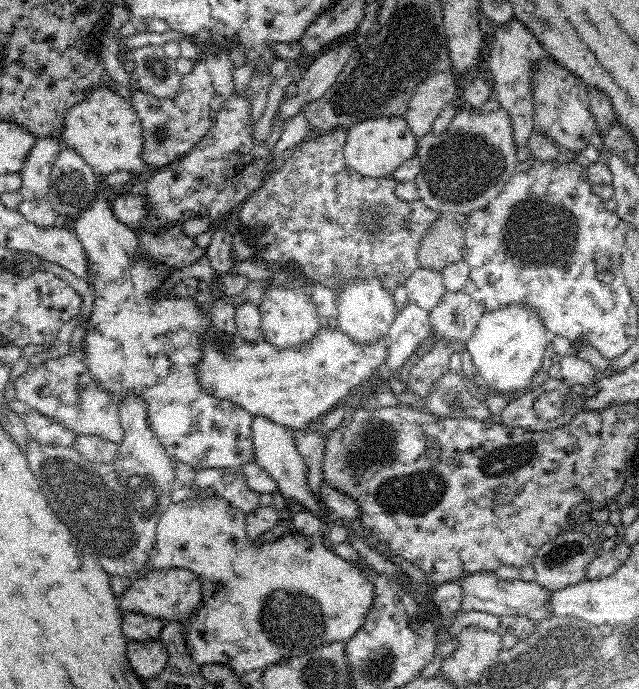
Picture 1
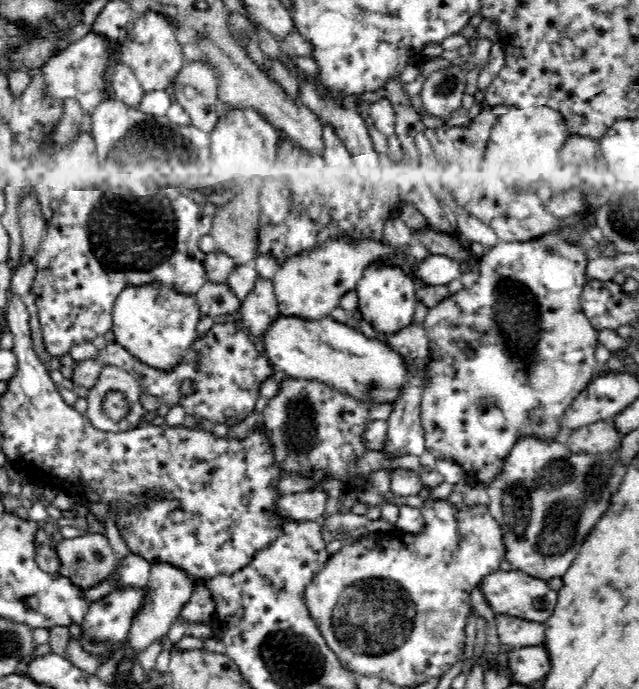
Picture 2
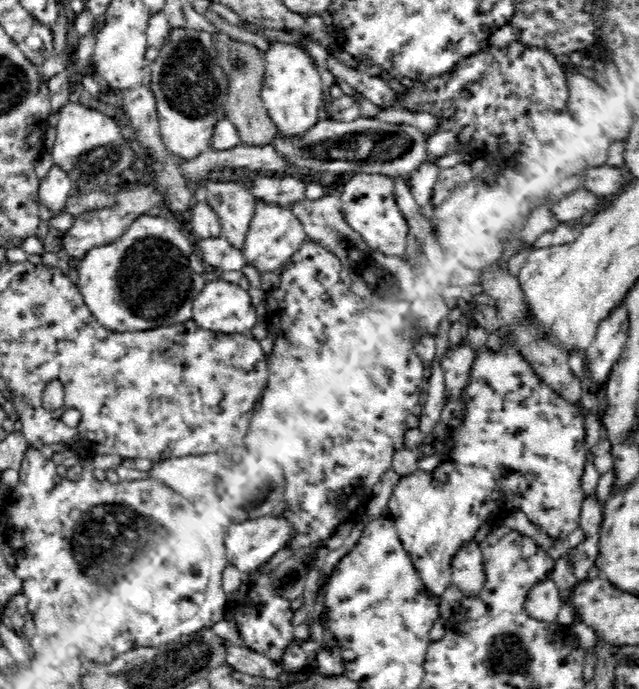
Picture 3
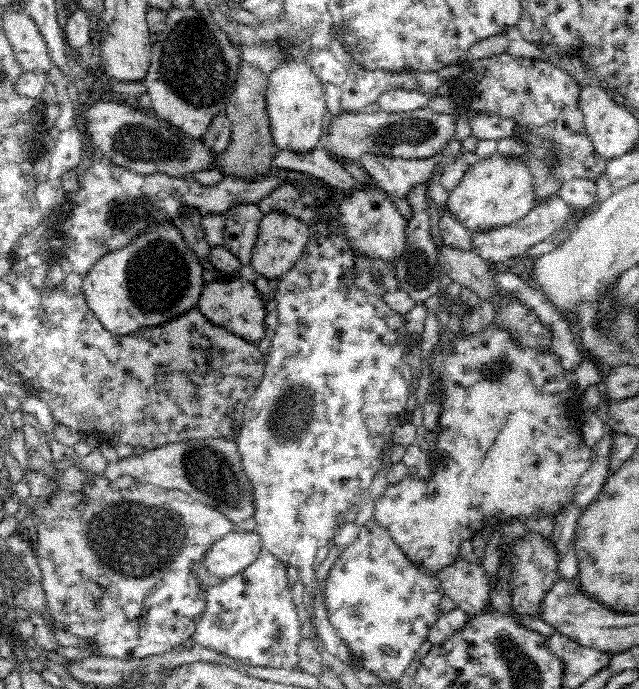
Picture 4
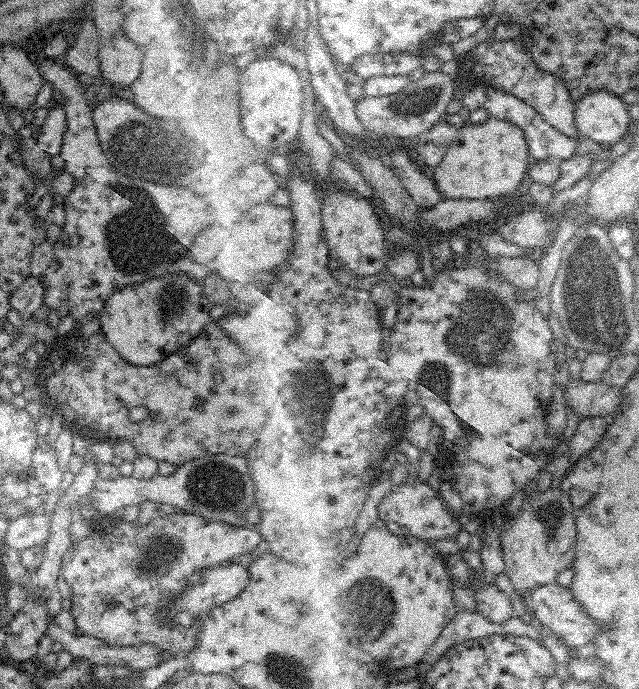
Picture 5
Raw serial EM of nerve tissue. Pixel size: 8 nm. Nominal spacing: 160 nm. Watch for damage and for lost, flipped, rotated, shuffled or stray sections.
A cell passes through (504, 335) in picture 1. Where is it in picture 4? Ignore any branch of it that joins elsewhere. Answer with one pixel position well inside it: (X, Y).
(156, 278)

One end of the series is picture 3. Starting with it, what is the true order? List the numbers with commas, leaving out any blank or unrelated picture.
3, 4, 5, 2, 1

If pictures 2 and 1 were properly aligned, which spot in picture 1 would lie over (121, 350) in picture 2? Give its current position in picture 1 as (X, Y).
(542, 351)

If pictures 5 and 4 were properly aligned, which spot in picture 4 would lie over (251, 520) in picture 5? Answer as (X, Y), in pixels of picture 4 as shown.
(232, 500)

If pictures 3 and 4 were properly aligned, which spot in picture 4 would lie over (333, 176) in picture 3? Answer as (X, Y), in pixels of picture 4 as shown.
(339, 170)

